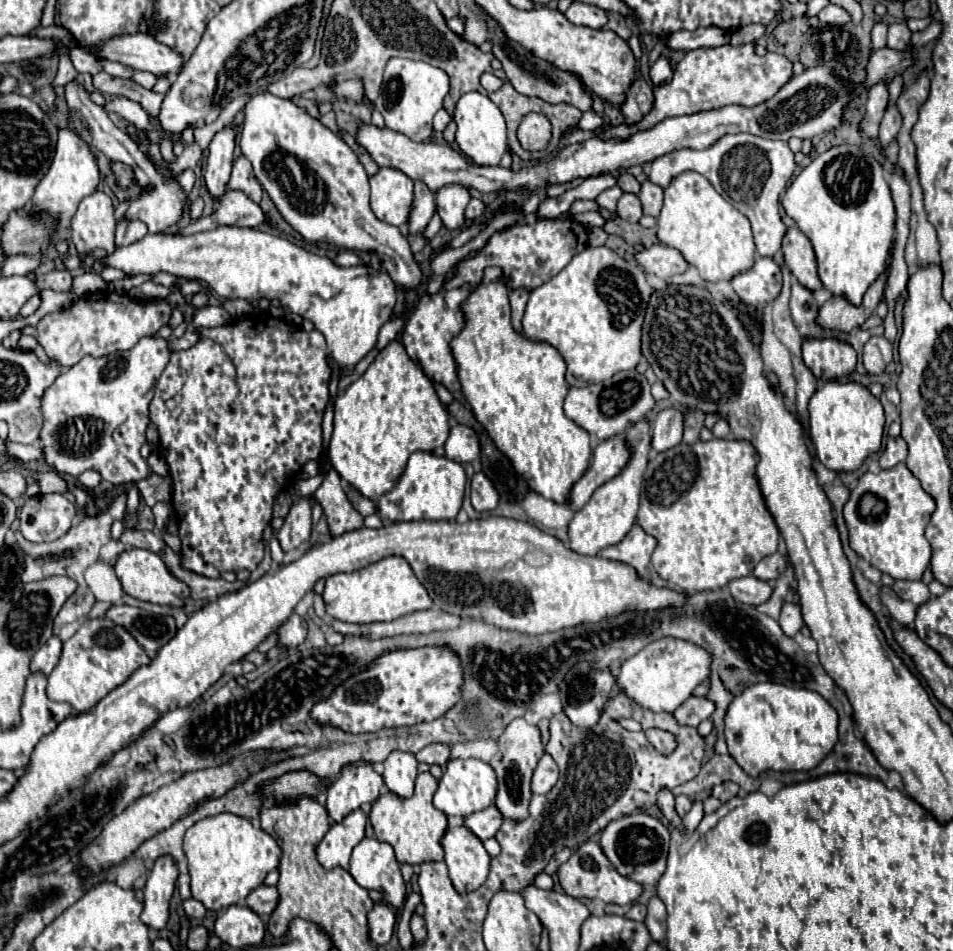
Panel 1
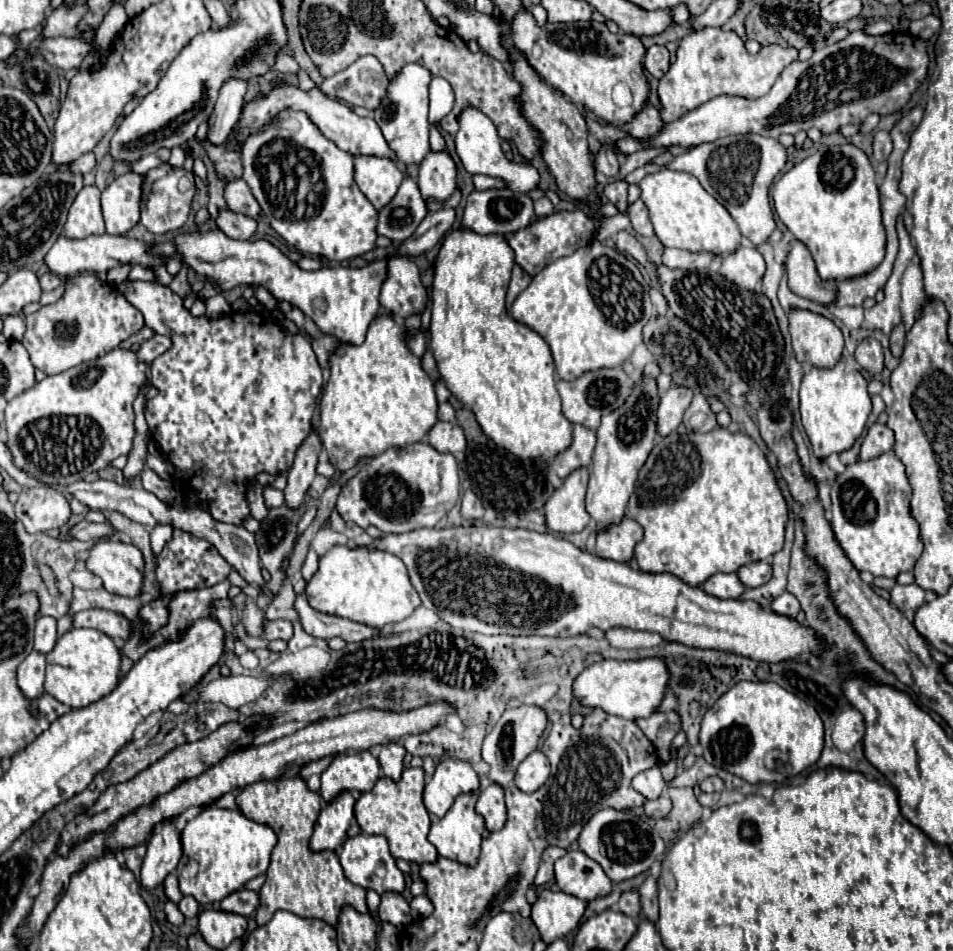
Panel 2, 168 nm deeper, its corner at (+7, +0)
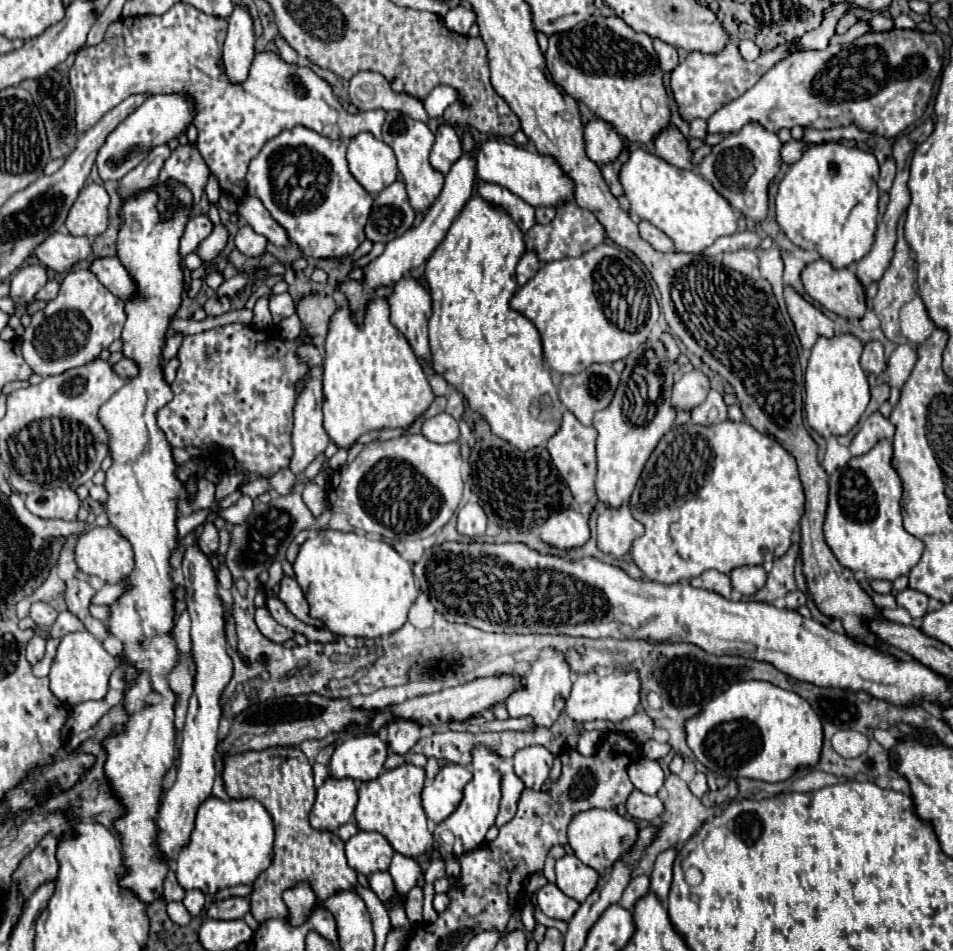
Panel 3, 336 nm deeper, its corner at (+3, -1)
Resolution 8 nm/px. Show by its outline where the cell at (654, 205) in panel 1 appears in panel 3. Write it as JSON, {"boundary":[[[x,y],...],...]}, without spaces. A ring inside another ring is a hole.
{"boundary":[[[640,221],[638,223],[638,229],[640,229],[640,235],[658,251],[674,251],[674,245],[670,241],[670,237],[666,237],[666,233],[662,233],[660,229],[656,229],[654,225],[650,225],[648,221]]]}

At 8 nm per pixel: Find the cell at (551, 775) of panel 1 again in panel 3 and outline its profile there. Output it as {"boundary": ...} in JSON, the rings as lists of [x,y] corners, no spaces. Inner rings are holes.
{"boundary":[[[526,747],[514,755],[514,773],[530,789],[542,789],[550,777],[554,755],[546,747]]]}

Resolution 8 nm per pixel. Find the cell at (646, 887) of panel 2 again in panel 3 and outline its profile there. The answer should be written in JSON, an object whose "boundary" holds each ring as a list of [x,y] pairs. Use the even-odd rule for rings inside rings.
{"boundary":[[[668,849],[666,853],[660,853],[656,863],[654,863],[654,871],[650,875],[650,891],[664,903],[668,899],[668,889],[670,889],[670,881],[672,881],[672,863],[674,863],[676,851]]]}

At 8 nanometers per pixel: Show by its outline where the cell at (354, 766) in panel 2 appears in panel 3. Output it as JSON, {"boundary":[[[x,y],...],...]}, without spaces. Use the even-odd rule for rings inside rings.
{"boundary":[[[356,735],[336,745],[330,759],[330,775],[334,779],[374,781],[386,761],[388,749],[378,735]]]}

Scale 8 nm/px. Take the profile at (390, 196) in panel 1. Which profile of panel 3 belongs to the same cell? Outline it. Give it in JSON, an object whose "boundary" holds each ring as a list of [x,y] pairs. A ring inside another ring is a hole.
{"boundary":[[[360,133],[348,143],[348,165],[350,173],[372,197],[398,177],[394,151],[370,133]]]}

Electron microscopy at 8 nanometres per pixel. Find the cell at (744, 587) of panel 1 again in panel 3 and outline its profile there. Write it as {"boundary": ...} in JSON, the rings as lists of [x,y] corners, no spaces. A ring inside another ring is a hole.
{"boundary":[[[706,571],[700,577],[690,579],[690,585],[702,587],[702,589],[708,589],[708,591],[714,591],[714,593],[720,593],[726,599],[730,599],[730,593],[732,593],[730,577],[720,573],[720,571]]]}

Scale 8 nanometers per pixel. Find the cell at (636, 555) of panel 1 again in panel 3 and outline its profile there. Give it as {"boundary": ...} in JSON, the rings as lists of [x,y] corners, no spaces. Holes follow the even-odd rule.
{"boundary":[[[628,505],[622,509],[604,509],[598,517],[598,549],[614,557],[624,557],[632,541],[642,537],[642,533],[644,525],[632,517]]]}

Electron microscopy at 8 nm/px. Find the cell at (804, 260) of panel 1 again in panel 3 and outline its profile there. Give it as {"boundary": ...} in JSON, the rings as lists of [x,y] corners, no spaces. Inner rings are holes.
{"boundary":[[[816,259],[802,269],[800,279],[806,293],[828,311],[854,321],[864,315],[864,287],[850,269],[836,271],[828,261]]]}

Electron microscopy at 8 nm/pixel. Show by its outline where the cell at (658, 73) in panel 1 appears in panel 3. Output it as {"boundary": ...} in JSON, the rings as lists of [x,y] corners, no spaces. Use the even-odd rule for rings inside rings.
{"boundary":[[[654,39],[654,49],[656,49],[658,61],[660,61],[660,69],[664,73],[670,73],[678,65],[678,53],[676,53],[676,49],[672,45],[660,41],[660,39]]]}

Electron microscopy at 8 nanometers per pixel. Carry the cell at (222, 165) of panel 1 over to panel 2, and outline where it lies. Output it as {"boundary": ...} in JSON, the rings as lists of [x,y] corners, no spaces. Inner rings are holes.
{"boundary":[[[230,78],[230,80],[226,80],[226,84],[222,84],[222,92],[218,94],[216,108],[210,116],[208,140],[212,144],[222,144],[228,140],[228,134],[232,132],[232,128],[238,122],[238,116],[242,112],[246,86],[248,86],[248,82],[238,80],[238,78]]]}

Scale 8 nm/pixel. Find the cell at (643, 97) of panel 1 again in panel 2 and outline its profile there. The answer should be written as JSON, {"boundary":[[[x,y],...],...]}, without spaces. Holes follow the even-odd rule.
{"boundary":[[[648,104],[640,114],[636,114],[636,118],[630,124],[622,126],[622,130],[626,130],[630,136],[638,140],[650,140],[650,136],[656,136],[662,130],[662,124],[664,120],[660,112],[652,104]]]}

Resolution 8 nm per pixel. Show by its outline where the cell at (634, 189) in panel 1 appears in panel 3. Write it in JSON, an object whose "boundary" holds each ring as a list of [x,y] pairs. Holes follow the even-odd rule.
{"boundary":[[[602,119],[590,121],[586,125],[584,141],[586,141],[586,153],[588,153],[590,161],[594,161],[600,167],[614,163],[624,149],[620,135],[612,129],[610,123],[606,123]]]}

